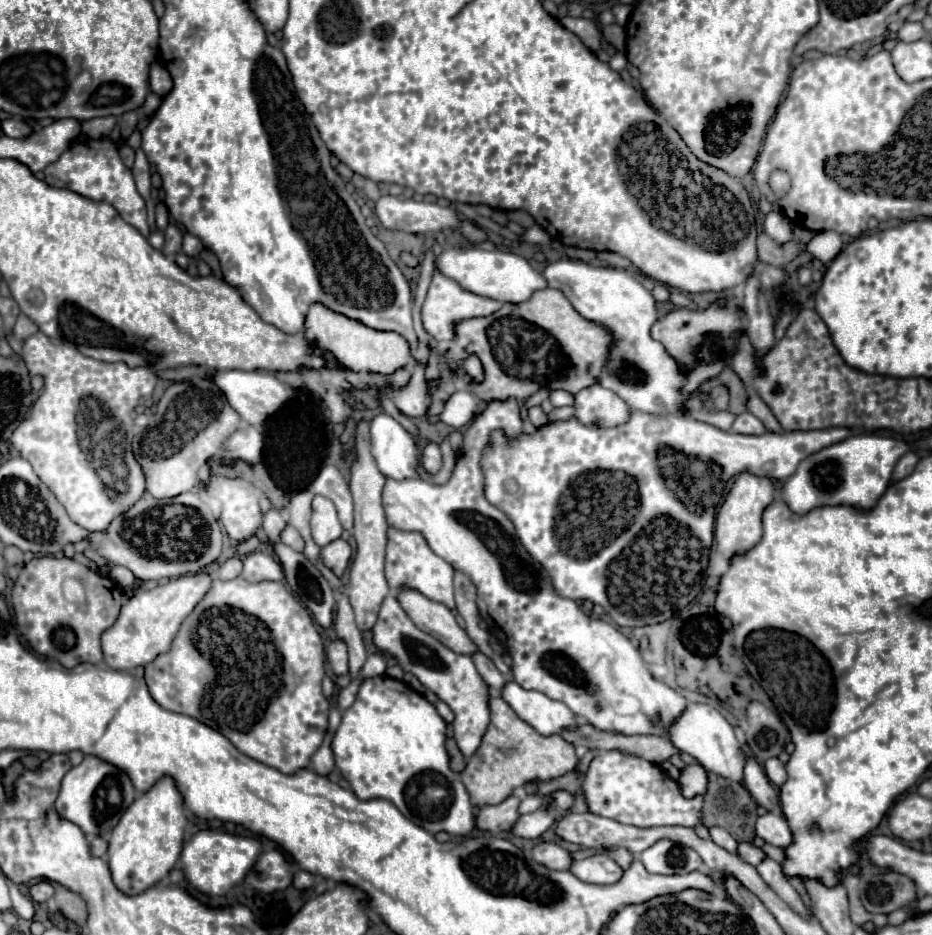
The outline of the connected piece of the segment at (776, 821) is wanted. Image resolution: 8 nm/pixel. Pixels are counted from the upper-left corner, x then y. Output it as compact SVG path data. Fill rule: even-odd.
M766 812L764 816L758 816L756 836L766 840L768 844L774 844L780 848L786 848L792 842L790 828L788 828L784 816L778 812Z

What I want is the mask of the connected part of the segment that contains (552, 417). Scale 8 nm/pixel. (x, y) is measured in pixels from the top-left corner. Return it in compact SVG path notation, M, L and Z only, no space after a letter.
M564 406L564 408L554 408L548 414L548 424L556 424L556 422L566 422L574 416L574 408L572 406Z

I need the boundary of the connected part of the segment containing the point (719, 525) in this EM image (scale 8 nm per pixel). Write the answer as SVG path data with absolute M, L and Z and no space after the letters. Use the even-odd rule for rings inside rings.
M740 472L734 478L730 492L718 508L714 522L714 540L718 552L730 560L734 554L750 550L762 538L762 512L774 500L774 484L770 478L756 476L750 472Z

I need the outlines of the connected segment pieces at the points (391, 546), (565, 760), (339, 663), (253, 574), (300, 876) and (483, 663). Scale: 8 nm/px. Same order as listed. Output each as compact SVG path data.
M388 528L388 544L386 544L386 580L388 586L392 590L400 590L400 588L410 588L410 590L418 590L420 594L424 594L426 598L440 602L444 606L448 606L450 610L454 610L454 588L452 588L452 576L454 570L452 566L438 558L426 538L420 532L406 532L406 530L398 530L398 528Z
M490 696L488 710L490 724L482 738L482 744L460 774L474 806L498 804L508 798L514 788L524 786L526 782L558 778L576 768L578 758L574 754L574 748L562 736L542 738L530 724L522 722L500 696Z
M334 640L328 650L326 650L326 656L328 656L328 662L330 662L330 668L336 676L340 674L348 674L348 648L342 640Z
M252 552L244 558L244 570L242 578L248 582L268 582L268 580L284 580L282 564L272 556L264 552Z
M296 870L292 884L294 884L294 888L298 888L298 890L308 890L308 888L314 884L314 874L310 874L310 872L306 872L306 870Z
M482 652L472 654L472 660L474 660L474 664L476 664L478 674L482 676L482 680L484 680L490 688L502 690L502 688L506 686L506 676L502 676L502 674L496 670L496 666L494 666Z

